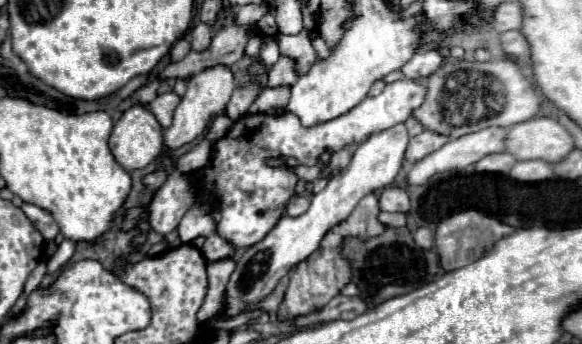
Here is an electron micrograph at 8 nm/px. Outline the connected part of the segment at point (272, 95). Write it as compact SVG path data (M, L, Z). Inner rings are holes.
M282 86L282 88L264 88L264 92L256 98L254 106L250 106L248 114L256 114L256 112L268 112L270 108L286 108L290 100L290 88Z

